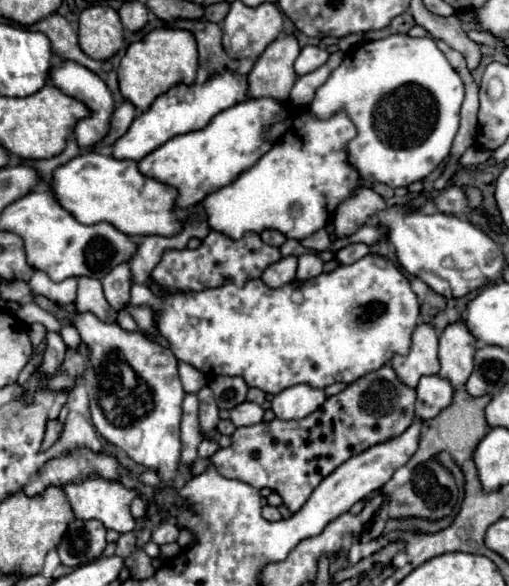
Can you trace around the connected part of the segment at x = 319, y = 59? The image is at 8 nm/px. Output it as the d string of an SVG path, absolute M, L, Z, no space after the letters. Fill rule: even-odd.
M304 47L294 63L294 71L298 77L308 75L308 73L316 71L318 67L322 67L328 61L328 57L330 57L330 53L320 47Z

